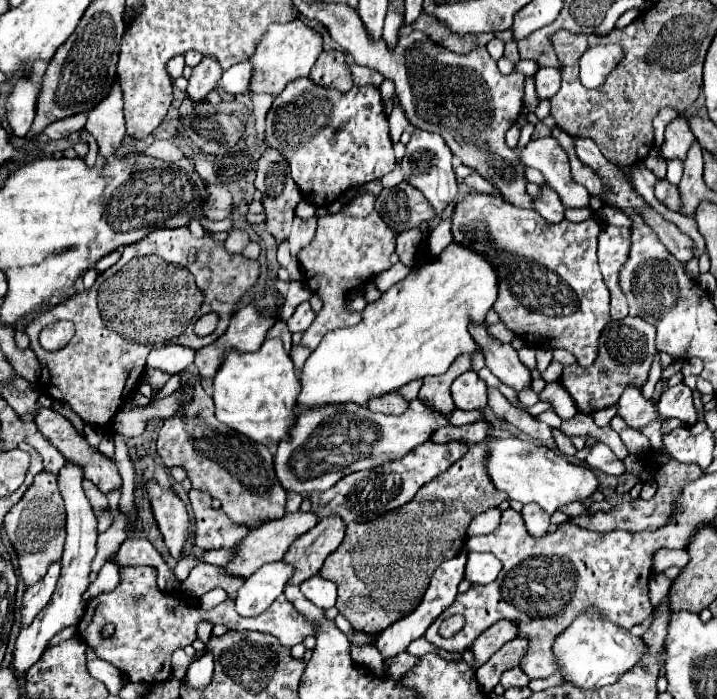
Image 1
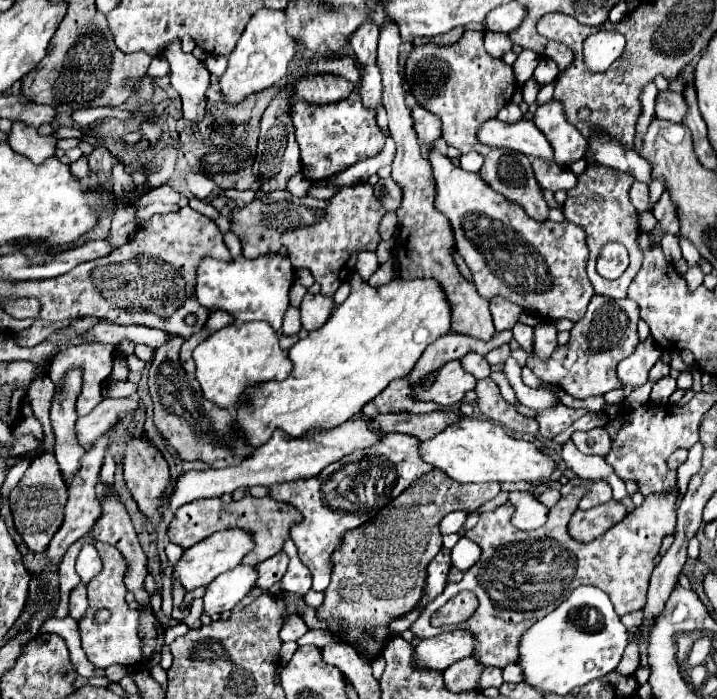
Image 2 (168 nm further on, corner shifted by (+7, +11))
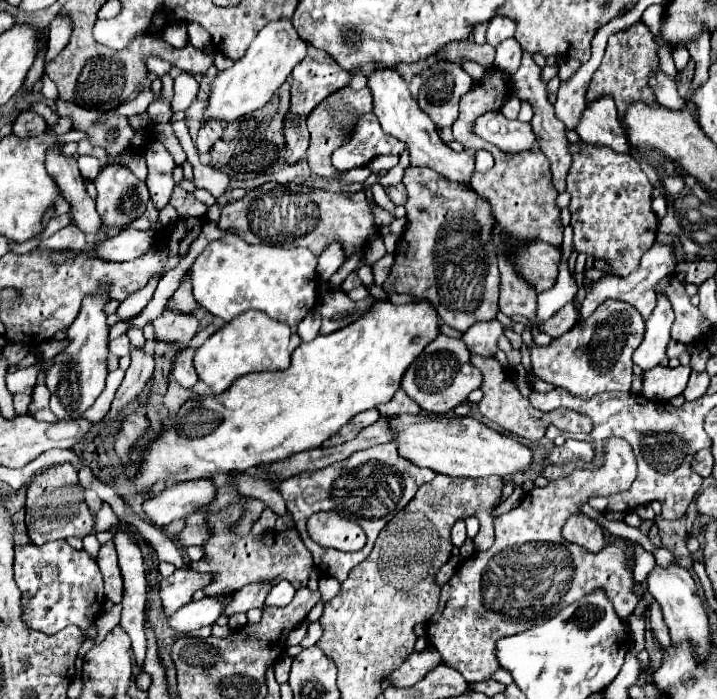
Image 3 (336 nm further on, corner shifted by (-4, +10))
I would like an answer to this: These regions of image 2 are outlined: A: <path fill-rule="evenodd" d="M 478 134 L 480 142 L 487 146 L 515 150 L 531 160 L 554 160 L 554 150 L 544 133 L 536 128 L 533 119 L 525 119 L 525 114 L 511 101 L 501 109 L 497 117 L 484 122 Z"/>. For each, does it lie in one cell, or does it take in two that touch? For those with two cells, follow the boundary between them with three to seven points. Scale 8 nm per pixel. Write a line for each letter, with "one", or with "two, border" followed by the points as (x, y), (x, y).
A: two, border (497, 116), (507, 123), (512, 123), (520, 118), (524, 119)

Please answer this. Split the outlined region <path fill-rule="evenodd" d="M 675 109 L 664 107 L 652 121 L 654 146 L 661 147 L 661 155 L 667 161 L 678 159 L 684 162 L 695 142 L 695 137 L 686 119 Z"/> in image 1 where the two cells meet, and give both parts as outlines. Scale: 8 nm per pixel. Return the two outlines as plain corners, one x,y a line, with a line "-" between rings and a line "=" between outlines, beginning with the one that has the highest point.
664,107
661,108
660,112
657,113
656,117
654,117
652,121
652,127
654,128
654,146
661,146
665,139
665,131
666,127
669,123
675,120
680,115
675,109
=
678,116
667,125
664,135
665,139
660,146
662,157
667,161
678,159
684,162
689,149
695,142
695,137
686,119

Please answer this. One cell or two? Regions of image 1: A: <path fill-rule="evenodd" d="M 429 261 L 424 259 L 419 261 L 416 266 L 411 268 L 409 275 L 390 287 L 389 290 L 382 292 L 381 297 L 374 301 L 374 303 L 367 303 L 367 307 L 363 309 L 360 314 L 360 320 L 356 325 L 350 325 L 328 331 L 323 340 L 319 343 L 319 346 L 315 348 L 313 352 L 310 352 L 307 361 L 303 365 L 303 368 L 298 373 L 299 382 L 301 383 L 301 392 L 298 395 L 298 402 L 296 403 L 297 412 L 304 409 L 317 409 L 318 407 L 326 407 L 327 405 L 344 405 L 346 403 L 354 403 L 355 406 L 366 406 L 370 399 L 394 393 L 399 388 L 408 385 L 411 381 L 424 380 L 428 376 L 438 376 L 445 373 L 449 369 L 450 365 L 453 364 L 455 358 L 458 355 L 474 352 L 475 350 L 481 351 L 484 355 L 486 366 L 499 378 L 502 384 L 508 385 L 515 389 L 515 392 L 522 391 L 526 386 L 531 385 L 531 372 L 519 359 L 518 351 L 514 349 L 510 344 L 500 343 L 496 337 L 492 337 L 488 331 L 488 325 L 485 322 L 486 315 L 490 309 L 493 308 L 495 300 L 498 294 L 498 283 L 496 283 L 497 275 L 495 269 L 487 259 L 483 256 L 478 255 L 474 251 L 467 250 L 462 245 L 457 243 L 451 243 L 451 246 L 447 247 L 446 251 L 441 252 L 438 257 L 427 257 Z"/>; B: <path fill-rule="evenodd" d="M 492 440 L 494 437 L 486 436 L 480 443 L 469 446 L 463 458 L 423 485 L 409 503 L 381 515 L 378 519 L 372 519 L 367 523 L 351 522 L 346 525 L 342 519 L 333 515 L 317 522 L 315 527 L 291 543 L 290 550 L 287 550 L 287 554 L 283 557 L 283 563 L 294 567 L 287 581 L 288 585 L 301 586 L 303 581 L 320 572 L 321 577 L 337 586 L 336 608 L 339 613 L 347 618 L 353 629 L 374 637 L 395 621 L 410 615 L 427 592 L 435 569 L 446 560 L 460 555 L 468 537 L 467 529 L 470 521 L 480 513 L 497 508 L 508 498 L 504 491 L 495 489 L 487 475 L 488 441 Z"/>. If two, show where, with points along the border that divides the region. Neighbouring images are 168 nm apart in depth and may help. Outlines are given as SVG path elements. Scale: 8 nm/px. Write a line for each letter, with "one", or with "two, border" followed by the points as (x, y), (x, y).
A: two, border (484, 322), (471, 321), (468, 326), (470, 337), (477, 349)
B: two, border (347, 525), (341, 542), (322, 562), (320, 571)

